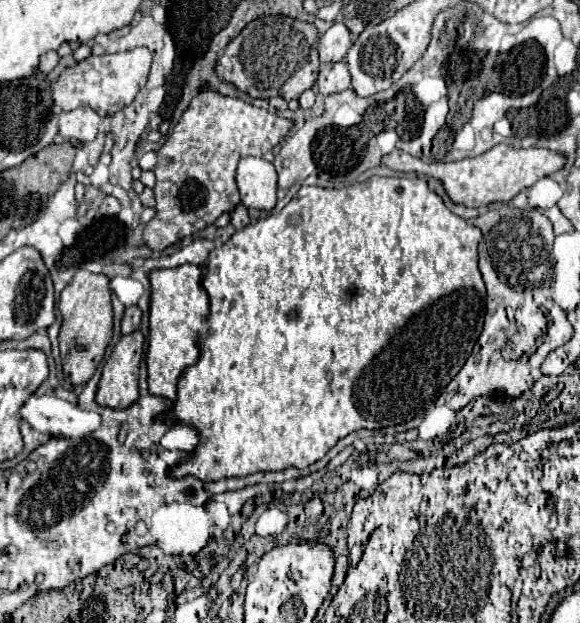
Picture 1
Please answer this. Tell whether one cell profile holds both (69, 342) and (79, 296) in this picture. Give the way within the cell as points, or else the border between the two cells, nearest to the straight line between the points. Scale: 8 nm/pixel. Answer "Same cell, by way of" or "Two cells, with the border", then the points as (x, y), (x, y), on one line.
Same cell, by way of (77, 313)

